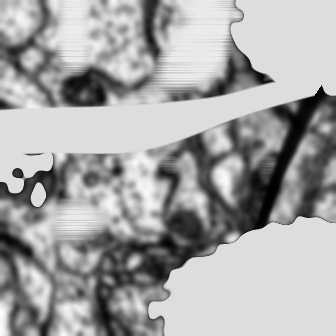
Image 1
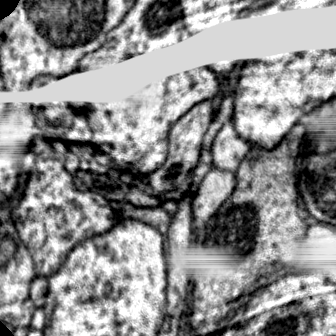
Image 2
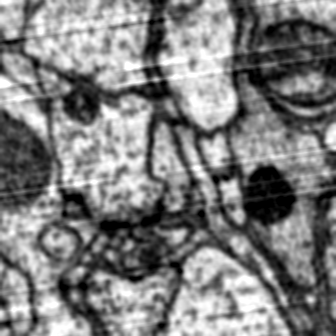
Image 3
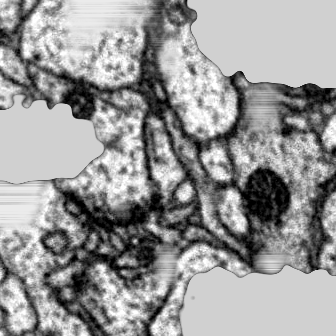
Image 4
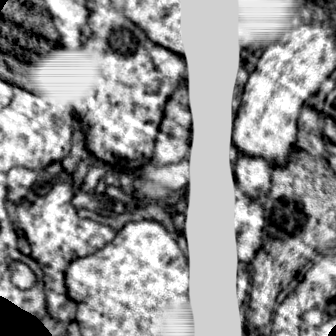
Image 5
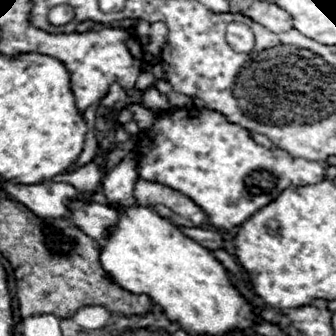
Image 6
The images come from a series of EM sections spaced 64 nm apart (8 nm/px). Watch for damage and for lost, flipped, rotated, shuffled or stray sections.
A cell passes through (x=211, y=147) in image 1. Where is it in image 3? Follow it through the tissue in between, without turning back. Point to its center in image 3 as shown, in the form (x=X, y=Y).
(x=215, y=150)

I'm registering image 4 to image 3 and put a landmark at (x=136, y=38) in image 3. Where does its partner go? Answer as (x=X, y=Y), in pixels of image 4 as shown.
(x=132, y=36)

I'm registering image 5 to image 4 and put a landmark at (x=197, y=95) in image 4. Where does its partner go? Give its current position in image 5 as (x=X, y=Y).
(x=269, y=97)

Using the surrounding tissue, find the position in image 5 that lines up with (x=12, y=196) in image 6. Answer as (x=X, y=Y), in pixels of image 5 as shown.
(x=248, y=275)

